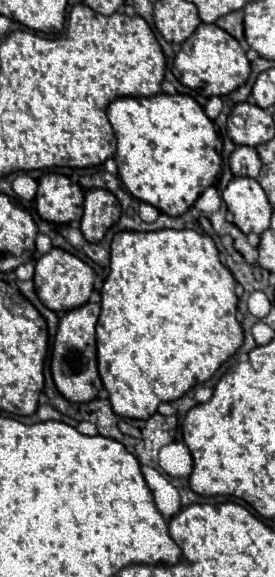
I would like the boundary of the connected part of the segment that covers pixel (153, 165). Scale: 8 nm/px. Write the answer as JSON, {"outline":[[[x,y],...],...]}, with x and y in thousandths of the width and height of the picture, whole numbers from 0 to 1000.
{"outline":[[[680,163],[425,170],[389,184],[425,236],[425,291],[462,333],[607,374],[673,371],[804,298],[804,239],[738,187]]]}

